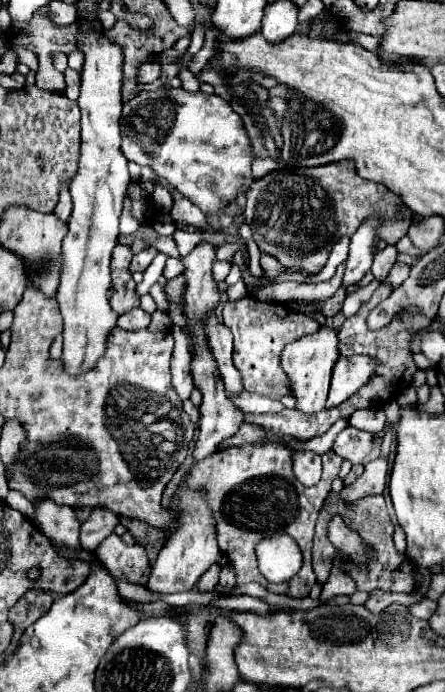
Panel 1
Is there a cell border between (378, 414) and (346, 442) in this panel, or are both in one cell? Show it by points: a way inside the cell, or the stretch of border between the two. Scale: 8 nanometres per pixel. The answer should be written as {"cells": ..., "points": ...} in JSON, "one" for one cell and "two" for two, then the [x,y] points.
{"cells":"two","points":[[349,425],[352,425],[357,429],[362,429],[363,431],[370,431],[371,433],[375,434]]}

